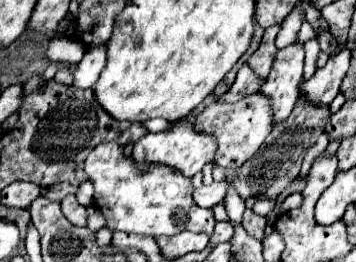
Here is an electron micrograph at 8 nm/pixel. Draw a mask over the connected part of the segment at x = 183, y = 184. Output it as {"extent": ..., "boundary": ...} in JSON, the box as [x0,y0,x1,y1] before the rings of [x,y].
{"extent":[86,143,214,235],"boundary":[[[102,143],[86,159],[86,173],[94,185],[94,205],[108,219],[108,229],[138,233],[138,235],[178,235],[180,231],[206,233],[214,229],[212,209],[196,207],[192,199],[191,178],[184,177],[170,167],[152,167],[150,171],[136,173],[132,159],[122,155],[122,145]]]}

